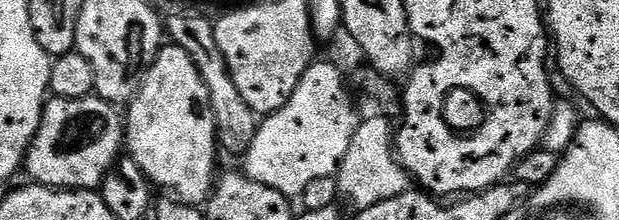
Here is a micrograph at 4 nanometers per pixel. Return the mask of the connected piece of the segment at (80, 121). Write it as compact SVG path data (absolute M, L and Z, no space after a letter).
M94 94L83 98L53 98L45 105L41 125L29 143L23 165L30 181L48 188L97 190L123 152L123 116Z

